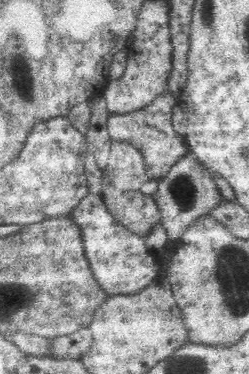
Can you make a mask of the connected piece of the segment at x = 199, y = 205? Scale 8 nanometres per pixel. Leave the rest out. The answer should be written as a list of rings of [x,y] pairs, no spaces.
[[[185,153],[170,167],[167,177],[158,183],[154,198],[159,208],[162,226],[170,239],[180,238],[193,222],[210,219],[211,211],[224,201],[223,194],[215,184],[215,176],[196,155]]]

